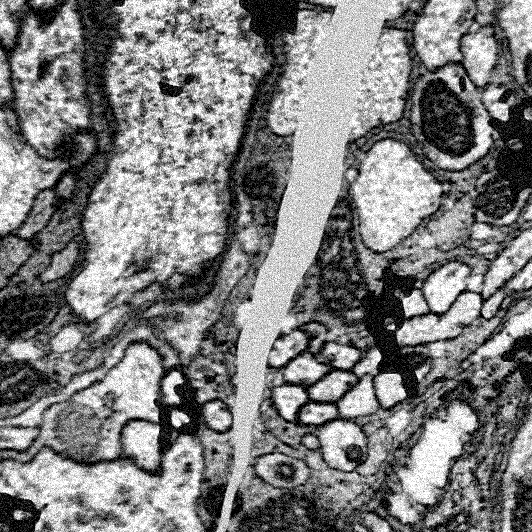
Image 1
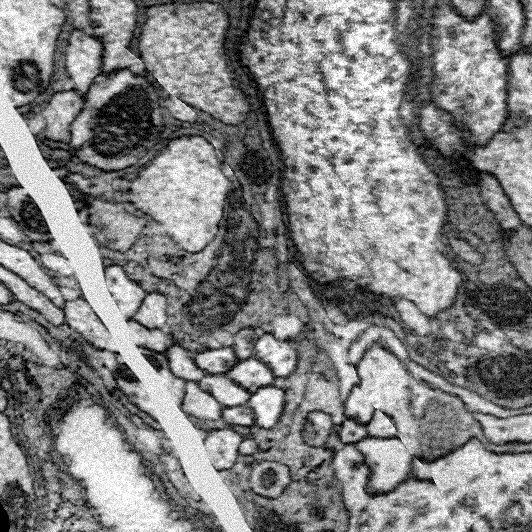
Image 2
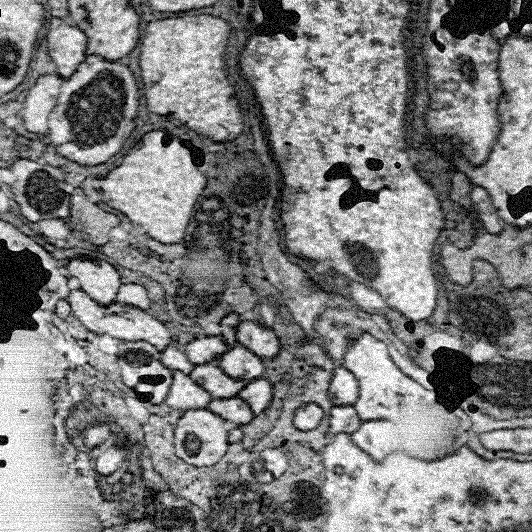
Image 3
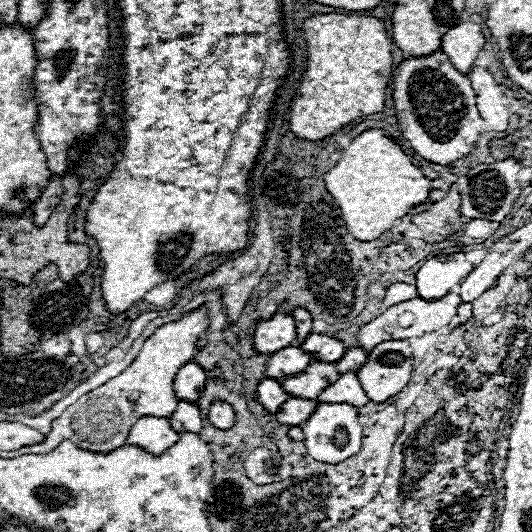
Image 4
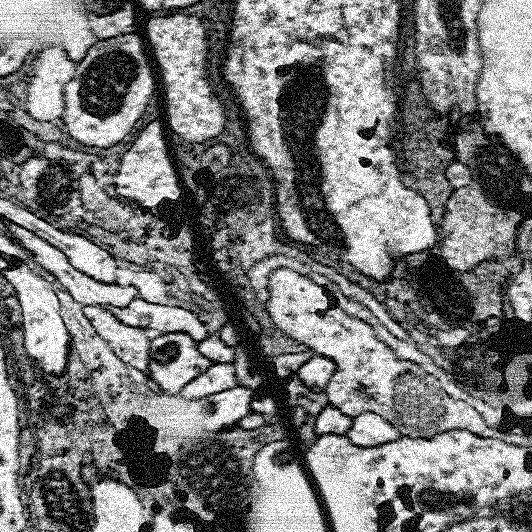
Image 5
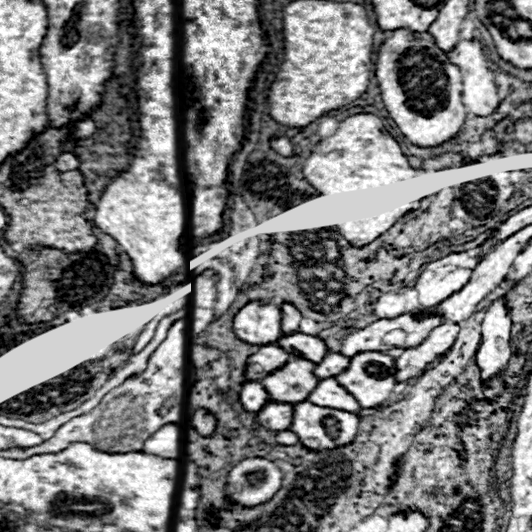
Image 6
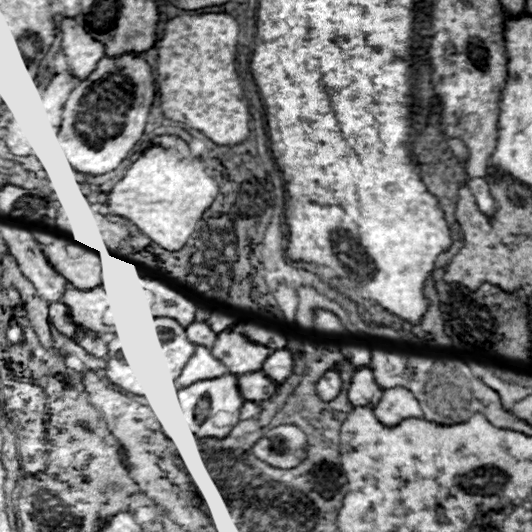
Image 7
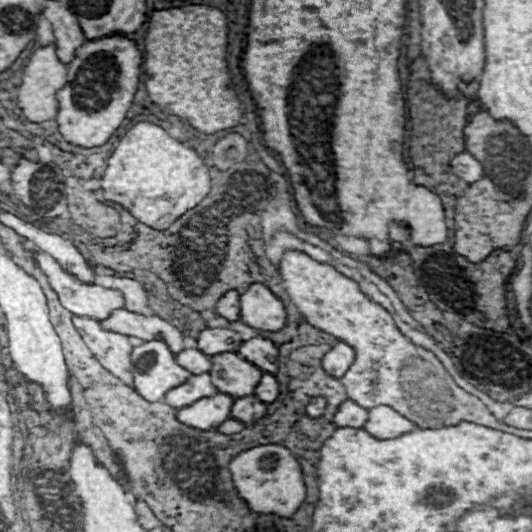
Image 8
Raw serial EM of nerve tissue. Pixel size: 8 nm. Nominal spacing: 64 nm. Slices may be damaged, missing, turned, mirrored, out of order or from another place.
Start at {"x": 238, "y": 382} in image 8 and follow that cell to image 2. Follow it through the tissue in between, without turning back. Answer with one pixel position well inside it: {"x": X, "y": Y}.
{"x": 230, "y": 394}

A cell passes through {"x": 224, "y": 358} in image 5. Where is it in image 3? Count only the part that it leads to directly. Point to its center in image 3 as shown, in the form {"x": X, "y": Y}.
{"x": 172, "y": 357}

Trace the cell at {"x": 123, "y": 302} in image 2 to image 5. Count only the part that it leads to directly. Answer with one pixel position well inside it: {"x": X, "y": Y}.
{"x": 88, "y": 258}

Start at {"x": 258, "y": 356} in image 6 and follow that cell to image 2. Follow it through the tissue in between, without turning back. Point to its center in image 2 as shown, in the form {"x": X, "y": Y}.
{"x": 254, "y": 376}

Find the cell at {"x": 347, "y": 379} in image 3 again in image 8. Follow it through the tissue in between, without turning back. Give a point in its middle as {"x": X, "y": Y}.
{"x": 336, "y": 363}

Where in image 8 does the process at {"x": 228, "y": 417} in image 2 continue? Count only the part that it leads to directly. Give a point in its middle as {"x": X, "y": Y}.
{"x": 249, "y": 410}

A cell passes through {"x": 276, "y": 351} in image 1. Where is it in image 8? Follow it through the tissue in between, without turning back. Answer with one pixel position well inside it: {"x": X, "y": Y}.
{"x": 259, "y": 308}

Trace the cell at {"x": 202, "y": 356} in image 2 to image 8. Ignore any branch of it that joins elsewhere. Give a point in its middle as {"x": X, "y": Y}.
{"x": 212, "y": 341}

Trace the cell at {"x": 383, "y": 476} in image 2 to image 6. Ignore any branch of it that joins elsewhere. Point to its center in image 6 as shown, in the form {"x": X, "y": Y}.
{"x": 170, "y": 442}

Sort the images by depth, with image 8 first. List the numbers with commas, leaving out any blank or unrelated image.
8, 5, 6, 7, 4, 3, 1, 2

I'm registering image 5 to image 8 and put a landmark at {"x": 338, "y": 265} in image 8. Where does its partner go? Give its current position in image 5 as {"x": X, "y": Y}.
{"x": 320, "y": 272}

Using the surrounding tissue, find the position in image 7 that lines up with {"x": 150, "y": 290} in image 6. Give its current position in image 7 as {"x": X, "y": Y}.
{"x": 399, "y": 314}

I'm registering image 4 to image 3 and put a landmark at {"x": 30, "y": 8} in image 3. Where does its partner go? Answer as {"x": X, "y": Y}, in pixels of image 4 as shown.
{"x": 501, "y": 8}

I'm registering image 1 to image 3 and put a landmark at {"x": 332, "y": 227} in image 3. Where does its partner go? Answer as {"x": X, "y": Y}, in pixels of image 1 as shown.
{"x": 182, "y": 222}

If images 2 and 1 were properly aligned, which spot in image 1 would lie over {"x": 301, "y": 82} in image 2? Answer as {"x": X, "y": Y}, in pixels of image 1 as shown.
{"x": 211, "y": 92}

